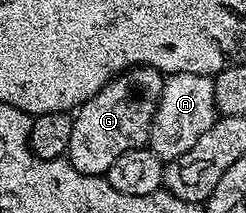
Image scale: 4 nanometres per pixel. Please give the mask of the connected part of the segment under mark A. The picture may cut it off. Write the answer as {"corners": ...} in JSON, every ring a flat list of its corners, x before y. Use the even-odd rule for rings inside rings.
{"corners":[[171,73,164,81,164,89,152,119,152,130,148,133,147,147,163,162,186,154,218,118,214,102,214,79,202,74]]}

